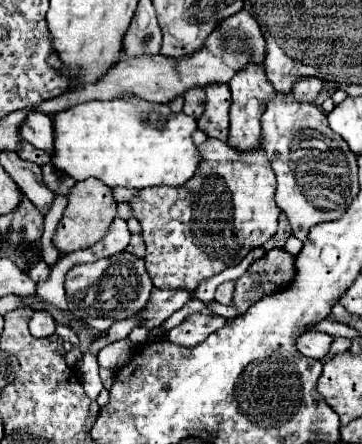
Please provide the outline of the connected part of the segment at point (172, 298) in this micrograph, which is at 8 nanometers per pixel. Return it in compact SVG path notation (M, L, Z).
M153 289L147 307L141 311L147 317L147 327L159 327L159 321L171 317L177 309L181 309L193 297L187 289Z

